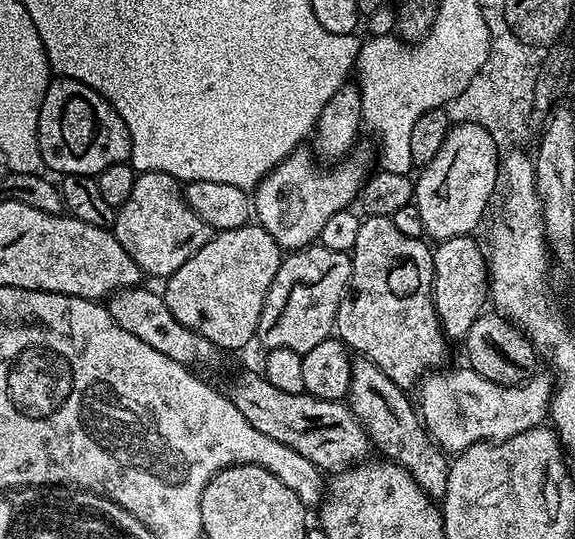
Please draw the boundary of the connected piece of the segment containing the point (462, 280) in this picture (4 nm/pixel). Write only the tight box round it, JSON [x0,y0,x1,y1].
[433,235,489,341]

